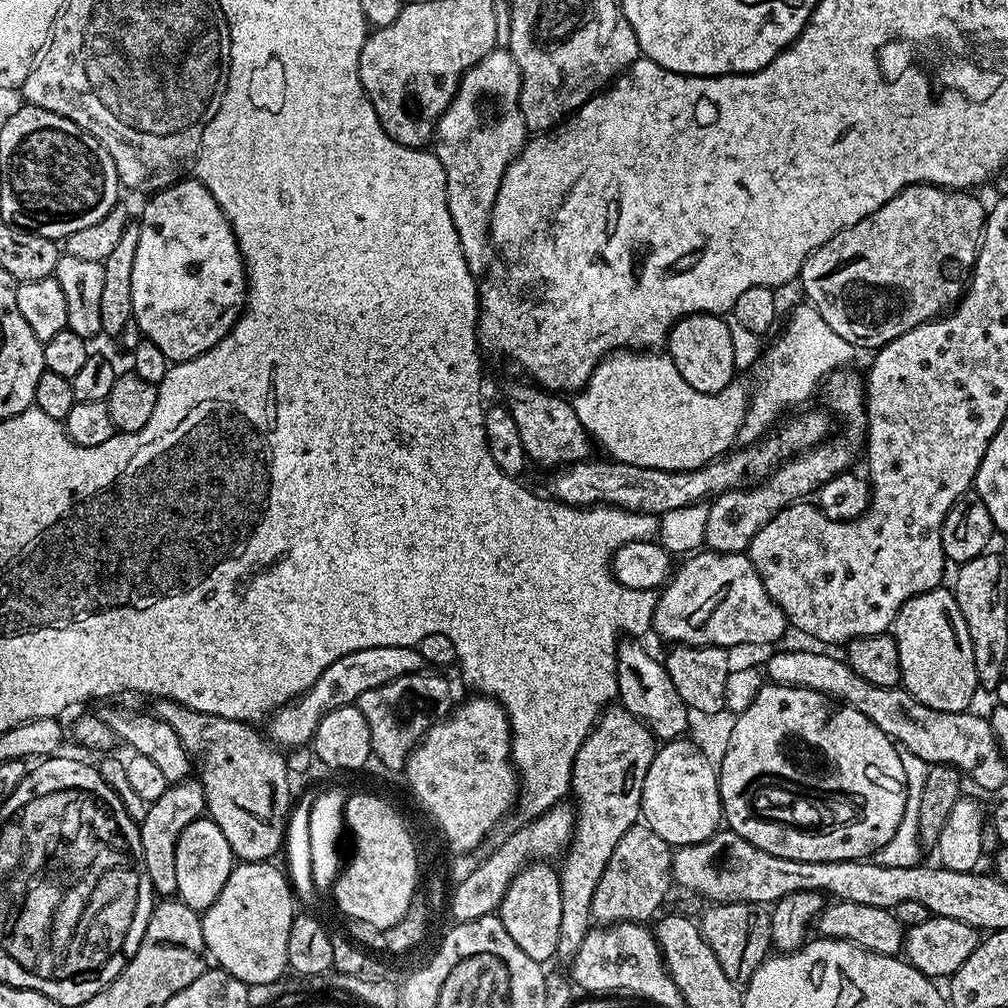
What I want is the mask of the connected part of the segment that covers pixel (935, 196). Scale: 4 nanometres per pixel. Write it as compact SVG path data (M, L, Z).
M915 184L902 190L894 198L890 198L890 202L886 202L886 206L874 210L874 214L862 218L862 222L854 222L854 226L843 228L841 232L834 234L834 238L830 238L830 242L818 246L818 250L814 250L814 254L810 254L810 258L806 258L798 277L798 284L804 287L804 292L808 295L807 303L816 308L818 314L830 325L830 330L834 330L834 334L846 338L846 342L856 345L860 350L881 348L883 344L894 342L894 338L906 334L906 330L914 330L914 326L922 326L927 320L935 320L937 316L949 311L963 296L965 288L968 287L968 279L972 276L972 267L976 264L980 239L984 237L985 219L986 204L983 204L971 191L935 188L932 184Z

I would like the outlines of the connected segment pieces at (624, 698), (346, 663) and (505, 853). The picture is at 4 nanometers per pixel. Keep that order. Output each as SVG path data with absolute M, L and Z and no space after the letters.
M624 638L616 645L616 677L618 678L619 703L634 718L643 720L648 725L657 741L679 740L688 728L690 709L682 702L670 674L659 659L655 660L636 638Z
M370 646L370 650L354 650L354 654L342 654L338 662L330 662L330 666L318 674L318 682L314 682L314 686L272 713L267 721L267 735L281 749L303 749L311 745L312 736L318 730L318 722L330 714L330 710L355 704L362 694L366 694L366 690L374 690L374 686L386 686L386 682L394 682L394 678L424 672L425 668L420 649L416 646Z
M561 802L546 810L546 814L531 817L517 832L512 832L492 853L481 859L474 874L468 875L466 881L455 885L452 892L452 920L465 924L474 918L491 916L497 911L510 886L524 865L529 862L552 862L563 857L572 841L572 832L576 829L576 810L571 803Z

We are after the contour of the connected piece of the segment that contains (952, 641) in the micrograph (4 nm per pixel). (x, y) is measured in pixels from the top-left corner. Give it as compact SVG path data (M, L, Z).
M941 586L909 598L898 610L890 634L898 646L900 684L919 704L943 712L968 711L980 679L974 670L970 630L951 587Z

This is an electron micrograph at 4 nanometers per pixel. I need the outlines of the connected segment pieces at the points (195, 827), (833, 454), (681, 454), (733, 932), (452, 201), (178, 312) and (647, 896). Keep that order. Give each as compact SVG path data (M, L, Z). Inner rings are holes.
M210 818L190 822L178 838L174 866L178 874L176 896L186 906L203 913L205 908L212 905L214 898L222 894L222 886L226 886L226 878L230 878L234 867L234 857L230 842L226 842L226 834L222 834L222 830L218 830Z
M837 370L831 376L825 379L822 385L822 396L824 392L824 400L827 411L833 417L840 419L840 424L844 427L844 436L829 439L827 442L816 445L814 448L808 449L807 452L800 452L791 460L781 463L770 475L764 477L755 486L741 486L731 492L723 492L720 496L715 497L708 504L708 513L706 514L706 538L705 545L714 552L742 552L747 553L750 542L754 538L754 534L758 534L758 530L762 526L766 526L766 522L770 522L770 518L777 516L784 508L803 501L808 496L815 493L826 482L833 480L839 472L849 471L853 467L852 459L856 456L856 451L861 451L862 445L866 440L866 429L868 427L868 414L866 411L866 384L856 372L848 372L852 370Z
M621 350L605 356L600 361L600 365L594 370L594 374L590 374L590 378L586 381L584 387L575 393L572 405L578 414L578 422L582 422L582 426L588 431L589 437L594 438L595 443L599 447L601 444L609 452L605 453L613 461L622 464L633 464L634 466L657 468L667 472L689 472L695 468L700 468L704 464L708 464L711 460L716 459L717 456L725 455L736 444L736 435L738 430L744 425L744 419L748 413L749 399L749 389L747 387L744 389L739 382L728 384L720 392L699 392L694 390L694 386L690 386L690 382L686 382L686 378L682 378L682 374L678 374L678 366L674 366L674 362L667 354L661 354L656 350Z
M713 903L701 916L698 916L700 932L706 938L710 950L714 950L714 958L718 958L718 966L726 970L726 978L730 978L738 986L747 985L749 978L760 969L760 965L768 959L773 951L770 934L771 911L763 904Z
M493 50L460 79L460 85L450 106L436 123L434 151L438 162L442 162L442 170L446 170L446 202L450 206L450 218L454 218L454 230L458 230L458 242L462 242L466 266L470 266L472 275L477 278L483 277L494 259L488 227L490 214L494 210L494 198L498 198L498 190L502 186L502 174L506 174L510 162L523 150L530 136L520 113L519 99L520 71L514 58L506 50ZM480 100L492 100L493 106L496 107L496 121L493 124L484 124L483 118L480 117Z
M185 178L176 184L171 184L168 188L163 188L161 192L153 192L147 197L148 205L144 208L144 213L138 217L140 233L138 234L138 250L134 250L134 274L130 274L130 298L132 299L132 318L136 319L140 327L140 335L145 340L154 342L162 354L166 354L169 362L179 362L181 360L193 360L198 358L206 350L210 350L223 337L231 332L236 325L236 319L246 307L248 298L248 273L240 247L236 241L236 235L232 233L232 222L224 216L223 210L214 202L210 190L195 178Z
M638 822L630 826L630 830L622 834L618 846L614 846L614 854L610 854L610 862L606 862L602 878L598 878L592 903L593 921L600 926L651 921L661 911L659 908L663 906L668 891L674 888L673 851L673 845L658 838L647 824Z

